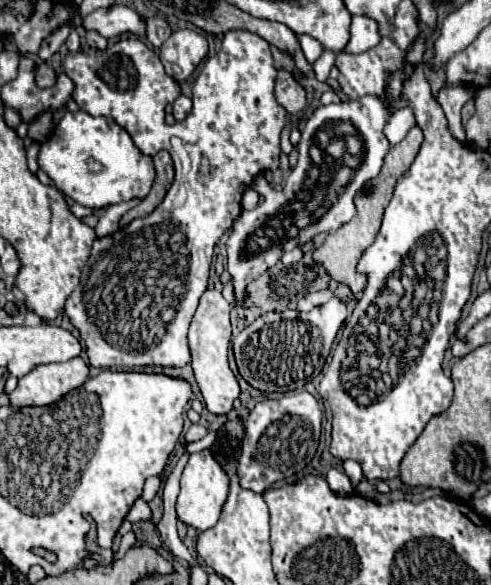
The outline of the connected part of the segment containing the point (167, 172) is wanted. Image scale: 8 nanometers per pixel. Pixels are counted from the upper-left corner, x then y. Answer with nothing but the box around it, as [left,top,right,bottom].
[119,150,173,228]

